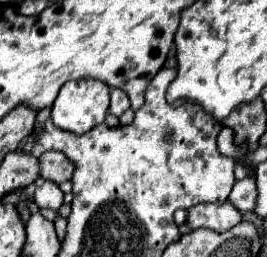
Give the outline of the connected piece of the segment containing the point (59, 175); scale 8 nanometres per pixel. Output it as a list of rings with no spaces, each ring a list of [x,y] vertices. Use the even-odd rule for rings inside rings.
[[[43,152],[39,156],[39,168],[43,180],[53,180],[57,184],[71,180],[73,164],[61,152]]]

